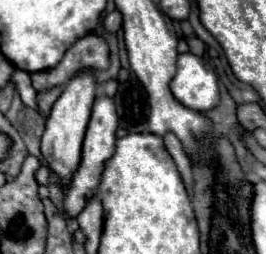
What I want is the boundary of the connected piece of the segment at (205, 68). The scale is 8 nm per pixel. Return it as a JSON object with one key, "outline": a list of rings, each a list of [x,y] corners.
{"outline":[[[192,52],[178,56],[178,70],[170,82],[170,88],[178,102],[198,112],[214,108],[220,100],[218,76],[214,68]]]}

